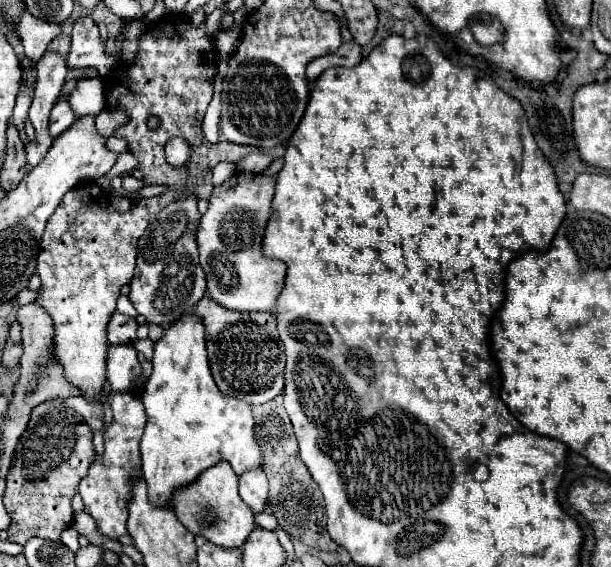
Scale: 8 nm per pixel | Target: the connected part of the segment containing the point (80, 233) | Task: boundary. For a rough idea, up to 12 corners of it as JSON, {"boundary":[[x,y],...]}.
{"boundary":[[65,193],[37,257],[55,359],[87,401],[149,211]]}

